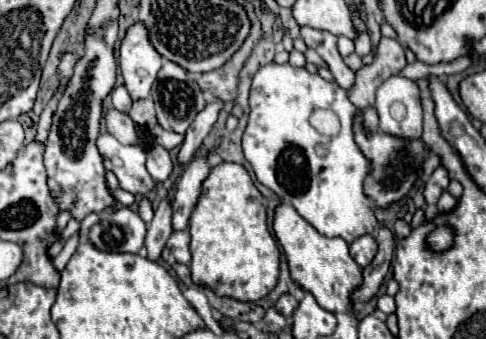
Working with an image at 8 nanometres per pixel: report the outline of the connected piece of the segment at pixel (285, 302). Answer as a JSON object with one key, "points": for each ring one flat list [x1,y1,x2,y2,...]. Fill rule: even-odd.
{"points":[[281,295,279,301,275,303,275,309,281,311,281,315,285,315,287,319,293,315,295,307,297,307,297,299,293,295]]}

